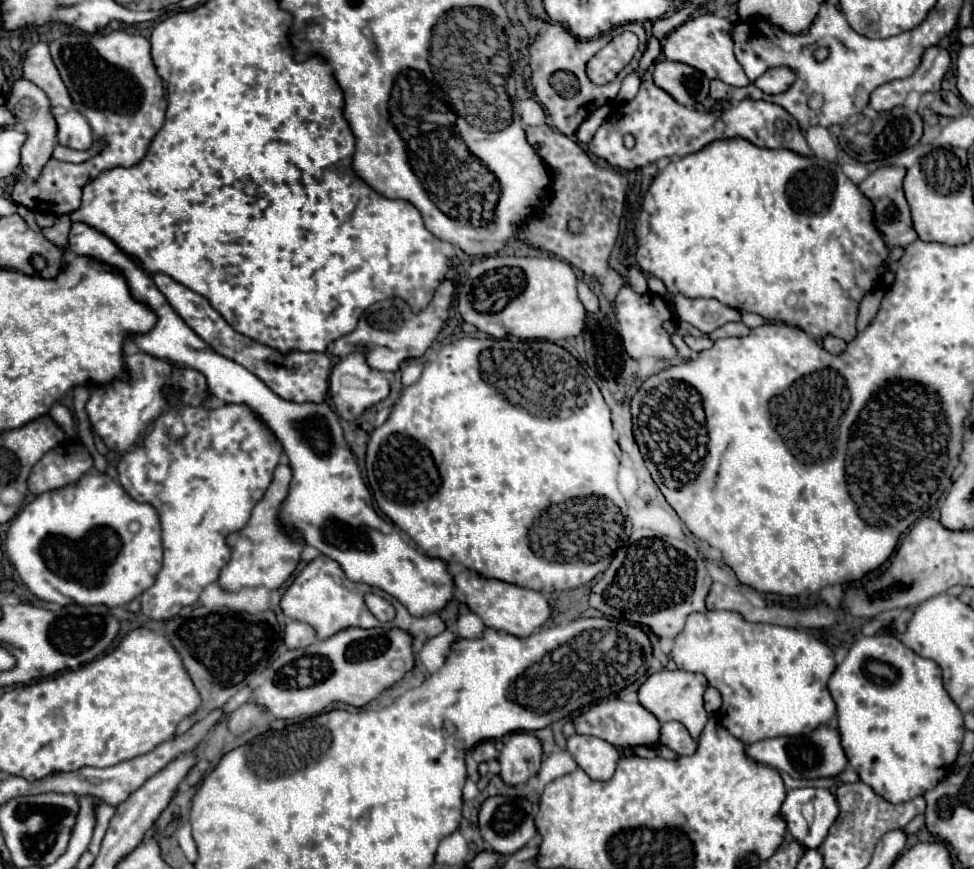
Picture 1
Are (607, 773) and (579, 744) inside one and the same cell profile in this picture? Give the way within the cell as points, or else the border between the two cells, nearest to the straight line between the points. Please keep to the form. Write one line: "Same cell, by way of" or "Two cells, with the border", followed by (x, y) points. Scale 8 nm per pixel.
Same cell, by way of (591, 760)

